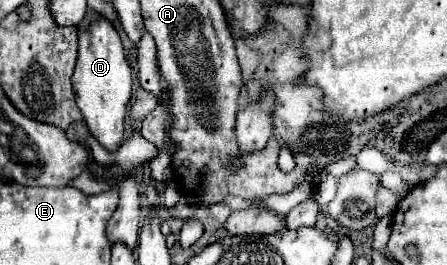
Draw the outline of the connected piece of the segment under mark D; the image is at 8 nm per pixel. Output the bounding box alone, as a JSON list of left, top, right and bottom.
[73,18,131,152]

